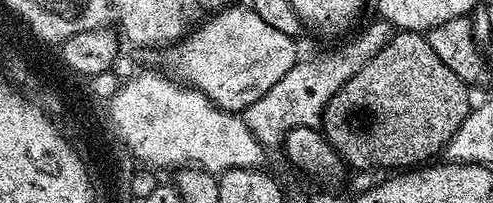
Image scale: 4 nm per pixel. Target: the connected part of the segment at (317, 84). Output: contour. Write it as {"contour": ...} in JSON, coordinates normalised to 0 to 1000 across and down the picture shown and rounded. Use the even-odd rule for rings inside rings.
{"contour":[[[767,84],[746,118],[736,172],[714,197],[692,251],[653,261],[633,291],[615,286],[564,399],[535,453],[519,502],[507,512],[493,557],[495,601],[509,655],[540,734],[566,729],[596,621],[629,621],[643,631],[655,601],[657,537],[669,483],[724,365],[734,330],[775,251],[807,158],[803,123]]]}

